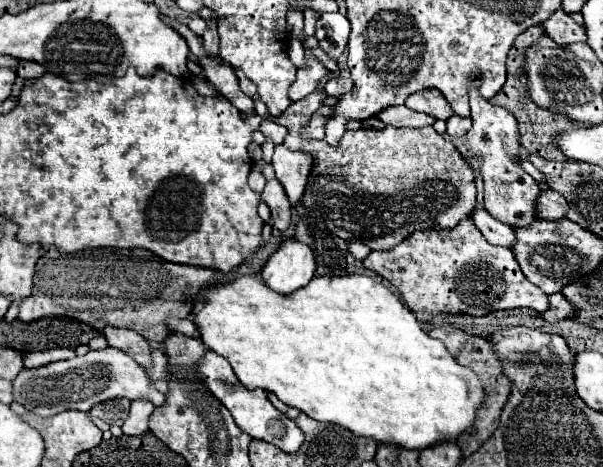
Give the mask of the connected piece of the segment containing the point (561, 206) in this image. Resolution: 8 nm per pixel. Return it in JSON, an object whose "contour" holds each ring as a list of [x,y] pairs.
{"contour":[[[546,189],[538,193],[538,217],[548,221],[558,221],[564,217],[566,211],[568,211],[568,203],[556,191]]]}

